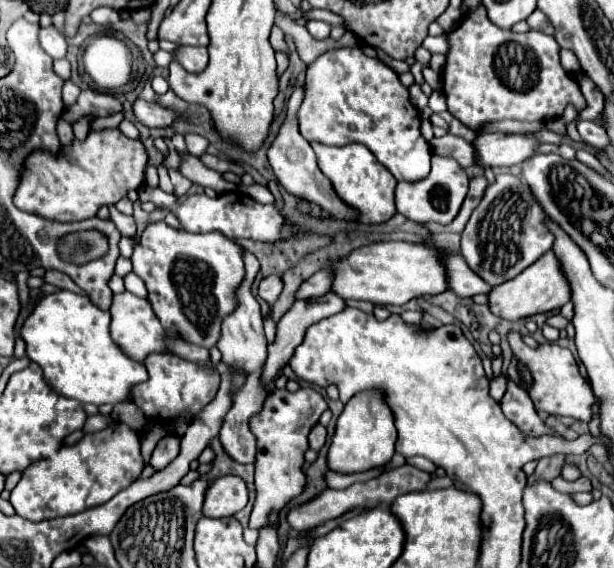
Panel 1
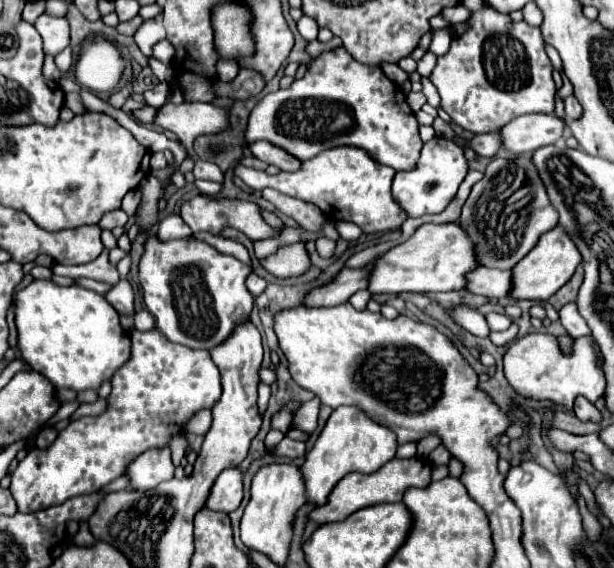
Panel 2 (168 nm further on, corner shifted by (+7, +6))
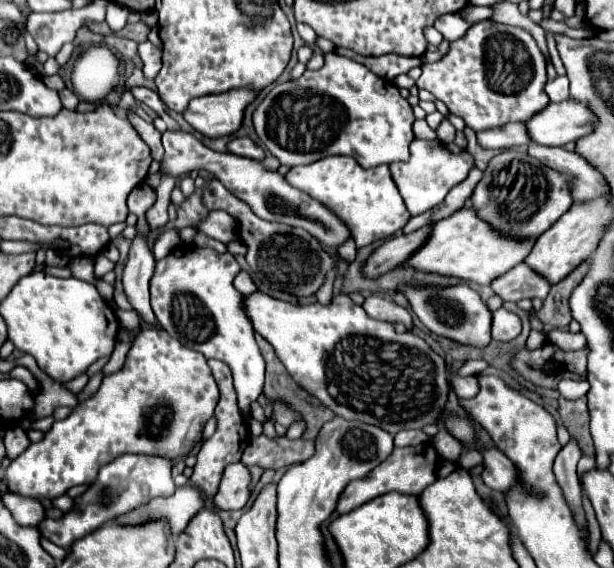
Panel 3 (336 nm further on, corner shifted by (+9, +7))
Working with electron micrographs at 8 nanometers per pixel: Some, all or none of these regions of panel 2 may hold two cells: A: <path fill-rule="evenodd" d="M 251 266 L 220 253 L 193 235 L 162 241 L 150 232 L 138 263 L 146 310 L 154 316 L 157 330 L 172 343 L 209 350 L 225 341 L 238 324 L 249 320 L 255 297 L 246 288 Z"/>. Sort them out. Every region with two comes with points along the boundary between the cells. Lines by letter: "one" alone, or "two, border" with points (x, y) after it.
A: one

